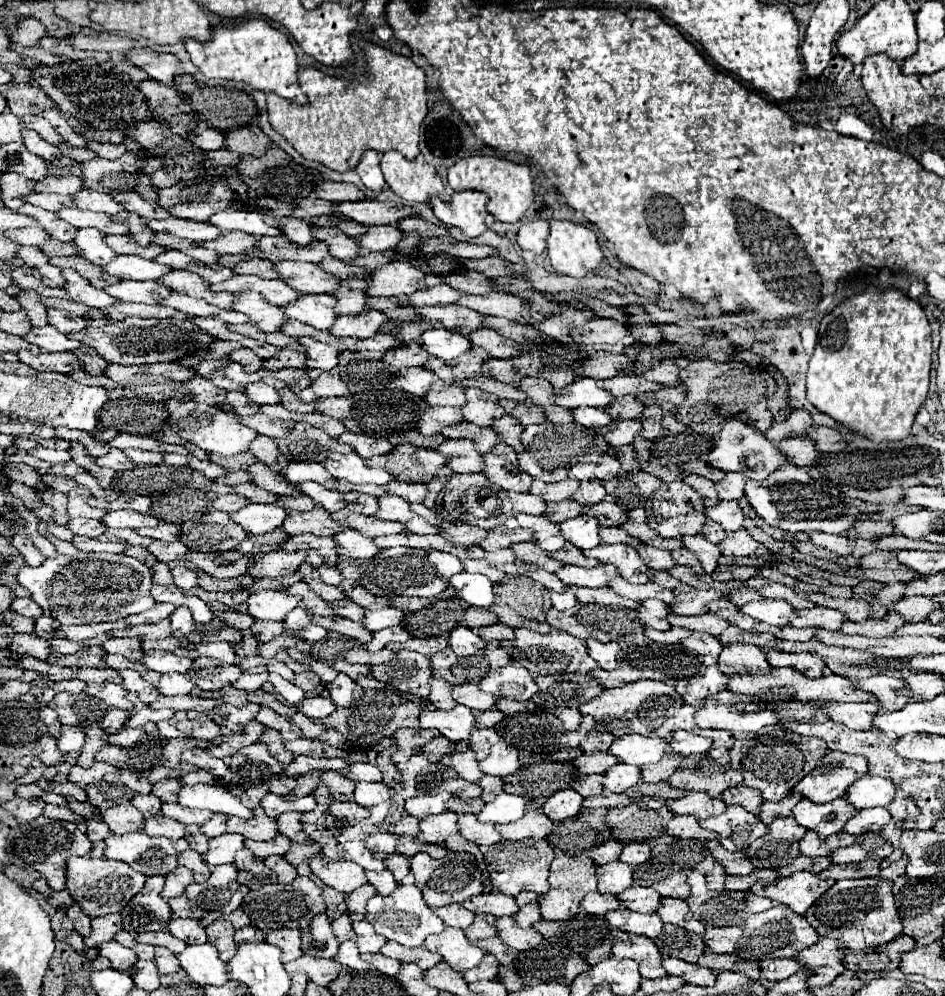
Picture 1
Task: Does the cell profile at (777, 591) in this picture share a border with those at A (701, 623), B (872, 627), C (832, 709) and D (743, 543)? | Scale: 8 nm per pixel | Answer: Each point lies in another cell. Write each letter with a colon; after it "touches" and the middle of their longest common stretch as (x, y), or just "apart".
A: apart
B: apart
C: apart
D: apart

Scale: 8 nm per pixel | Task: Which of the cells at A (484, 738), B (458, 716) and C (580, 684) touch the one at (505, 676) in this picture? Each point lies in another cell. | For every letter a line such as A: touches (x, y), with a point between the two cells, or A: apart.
A: apart
B: apart
C: touches (537, 688)

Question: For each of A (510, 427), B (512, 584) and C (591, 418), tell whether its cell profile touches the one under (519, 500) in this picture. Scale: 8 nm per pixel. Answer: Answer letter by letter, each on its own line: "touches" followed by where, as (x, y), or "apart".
A: apart
B: apart
C: apart

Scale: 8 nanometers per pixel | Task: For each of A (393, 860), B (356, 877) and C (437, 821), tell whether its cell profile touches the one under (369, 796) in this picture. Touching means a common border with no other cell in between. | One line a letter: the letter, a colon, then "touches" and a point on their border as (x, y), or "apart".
A: apart
B: apart
C: apart

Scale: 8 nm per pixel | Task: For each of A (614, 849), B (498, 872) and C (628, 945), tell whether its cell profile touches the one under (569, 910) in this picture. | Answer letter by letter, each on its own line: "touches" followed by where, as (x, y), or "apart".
A: touches (590, 859)
B: touches (548, 875)
C: apart

